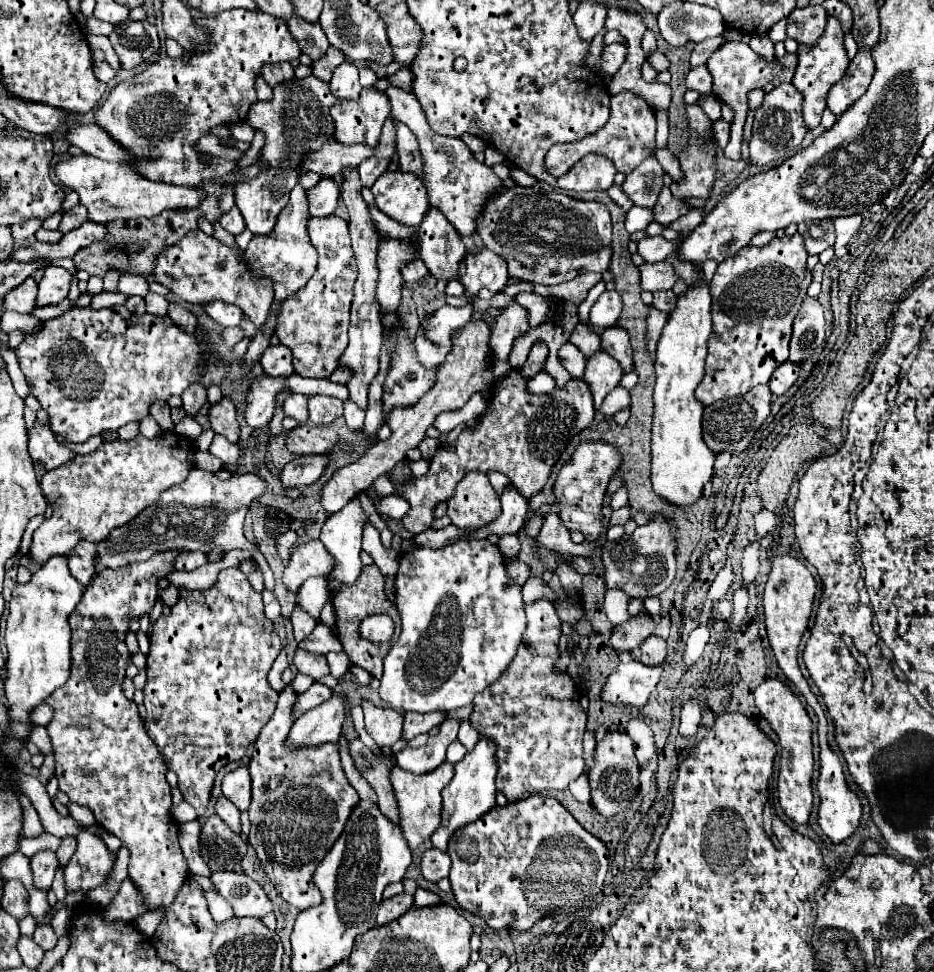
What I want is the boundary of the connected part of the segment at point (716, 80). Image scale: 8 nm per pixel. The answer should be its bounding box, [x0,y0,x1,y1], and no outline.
[707,41,781,159]

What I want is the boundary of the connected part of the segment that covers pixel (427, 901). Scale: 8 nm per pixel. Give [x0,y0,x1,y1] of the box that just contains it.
[415,889,441,907]

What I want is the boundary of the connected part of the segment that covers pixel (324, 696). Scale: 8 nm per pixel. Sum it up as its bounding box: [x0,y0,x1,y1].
[293,683,333,719]

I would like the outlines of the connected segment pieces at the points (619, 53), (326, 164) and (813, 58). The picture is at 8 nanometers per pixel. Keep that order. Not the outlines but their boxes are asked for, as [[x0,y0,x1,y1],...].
[[601,43,627,75],[301,141,375,175],[793,17,849,129]]

